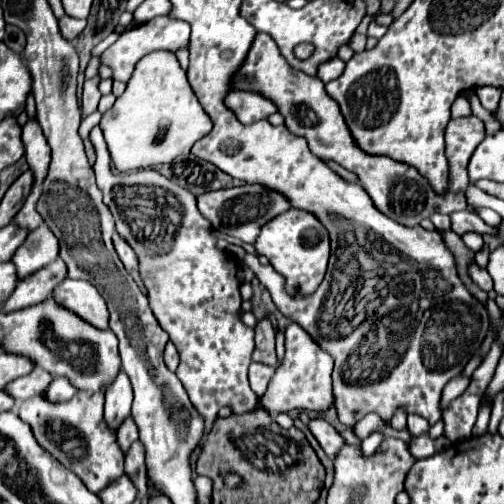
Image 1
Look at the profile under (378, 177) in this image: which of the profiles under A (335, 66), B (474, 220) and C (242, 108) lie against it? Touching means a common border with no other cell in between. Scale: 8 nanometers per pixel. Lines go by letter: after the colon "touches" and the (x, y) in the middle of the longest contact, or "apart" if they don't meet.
A: touches (320, 79)
B: touches (458, 210)
C: touches (260, 93)

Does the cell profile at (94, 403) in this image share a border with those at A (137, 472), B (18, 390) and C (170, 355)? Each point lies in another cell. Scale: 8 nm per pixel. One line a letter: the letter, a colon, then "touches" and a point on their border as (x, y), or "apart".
A: touches (123, 464)
B: touches (29, 398)
C: apart

